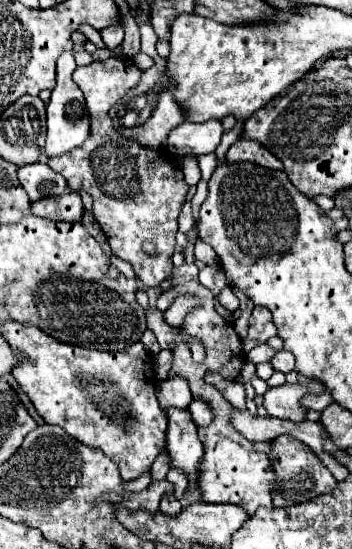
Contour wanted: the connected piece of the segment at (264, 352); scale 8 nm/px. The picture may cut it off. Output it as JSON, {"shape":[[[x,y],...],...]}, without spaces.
{"shape":[[[259,345],[249,353],[249,359],[257,365],[257,363],[267,363],[275,357],[275,349],[271,349],[269,345]]]}

